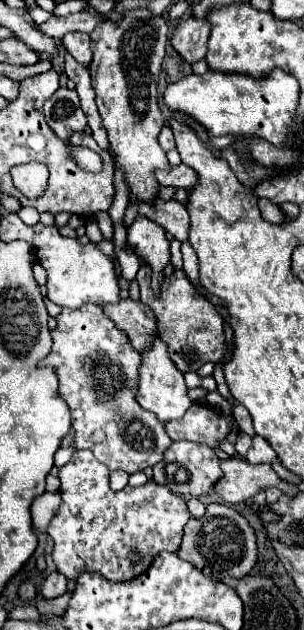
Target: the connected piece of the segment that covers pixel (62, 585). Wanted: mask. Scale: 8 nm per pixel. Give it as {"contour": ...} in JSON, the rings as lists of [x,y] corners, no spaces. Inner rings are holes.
{"contour":[[[52,572],[46,576],[42,588],[40,588],[44,598],[56,598],[66,592],[66,578],[62,578],[60,572]]]}

